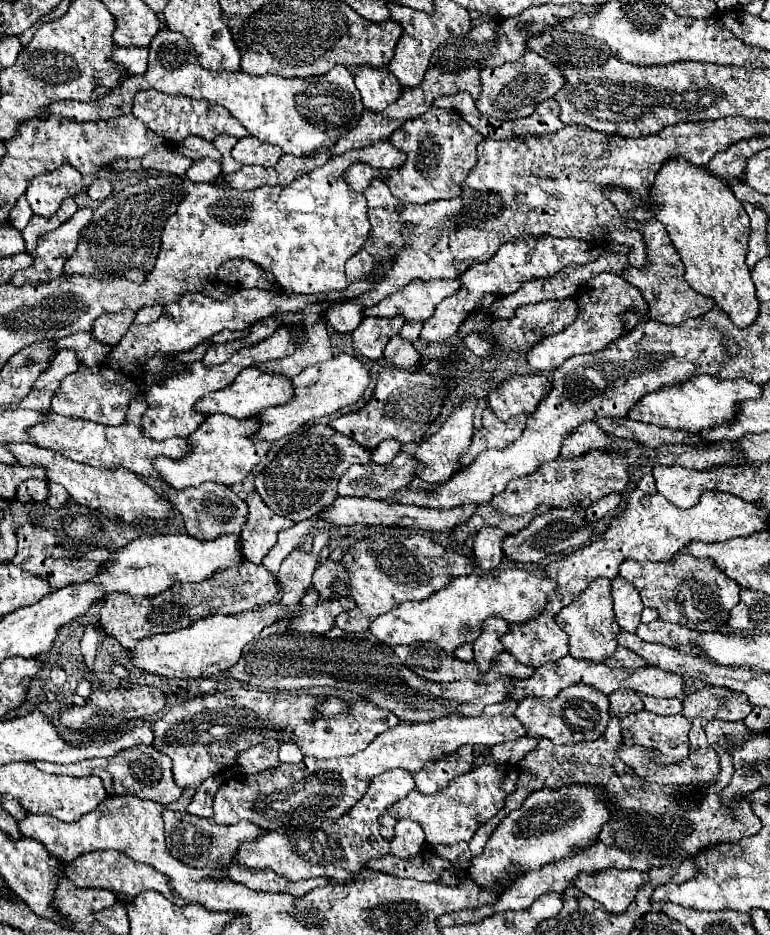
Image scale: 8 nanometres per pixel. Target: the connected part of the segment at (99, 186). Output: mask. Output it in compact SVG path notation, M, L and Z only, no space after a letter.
M94 178L86 192L88 192L88 196L92 200L104 200L112 192L112 184L108 180L104 180L104 178Z

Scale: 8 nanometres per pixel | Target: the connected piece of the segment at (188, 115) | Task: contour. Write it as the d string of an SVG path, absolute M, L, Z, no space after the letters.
M146 90L134 94L134 108L132 114L142 120L152 132L158 132L158 136L166 136L166 140L180 142L186 136L200 136L206 140L214 140L218 134L230 134L234 138L248 136L246 128L226 112L226 108L220 108L218 104L210 104L208 100L192 100L186 96L168 96L158 90Z

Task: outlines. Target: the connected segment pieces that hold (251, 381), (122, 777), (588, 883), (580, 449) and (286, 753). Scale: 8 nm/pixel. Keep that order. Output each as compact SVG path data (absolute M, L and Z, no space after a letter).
M246 368L246 372L240 372L230 388L206 394L196 408L202 414L222 412L222 414L228 414L232 418L250 418L250 416L258 414L260 410L264 410L264 408L286 404L290 398L292 398L292 382L288 378L268 374L268 372L262 372L258 368Z
M134 746L134 748L126 748L122 752L118 752L116 756L110 758L94 758L94 760L84 760L84 762L76 762L76 764L50 764L44 762L44 766L40 766L40 770L48 772L48 774L66 774L66 776L86 776L92 770L102 768L108 770L112 774L112 788L116 794L132 794L132 796L140 796L140 798L148 798L154 800L158 804L170 804L174 800L178 800L178 796L182 794L182 788L178 788L174 784L172 778L172 762L168 760L168 756L156 752L152 746Z
M612 870L610 872L596 872L596 874L582 874L578 880L574 880L574 886L600 902L608 912L620 914L624 912L630 902L634 900L638 888L648 882L646 872L638 870Z
M594 422L580 424L566 440L562 442L560 456L562 458L578 458L592 448L604 448L608 444L606 432L602 432Z
M280 744L280 760L282 762L294 762L298 764L302 760L302 752L296 744Z

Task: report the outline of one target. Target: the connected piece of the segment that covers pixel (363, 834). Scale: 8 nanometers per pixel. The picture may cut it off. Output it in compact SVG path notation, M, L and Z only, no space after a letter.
M396 768L394 772L384 772L382 776L376 776L370 782L366 796L362 796L362 800L354 804L354 810L346 812L346 816L338 820L314 822L308 828L268 830L264 832L264 836L258 836L258 840L242 844L242 848L238 848L238 852L234 854L234 864L250 870L270 868L288 880L328 876L332 878L332 884L346 884L354 878L354 874L364 868L364 862L370 858L380 858L384 854L396 854L402 858L414 856L424 844L424 832L416 822L400 820L396 824L396 836L390 842L382 840L382 836L378 834L380 816L386 806L394 804L410 790L414 790L414 778L410 772L400 768Z

